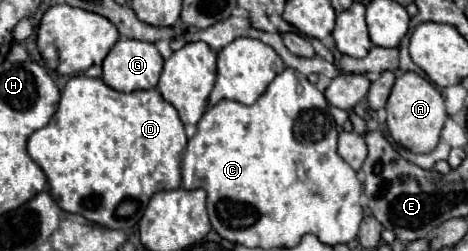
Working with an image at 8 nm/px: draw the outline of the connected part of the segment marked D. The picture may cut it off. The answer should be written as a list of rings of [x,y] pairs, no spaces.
[[[76,75],[62,89],[58,111],[50,123],[30,137],[28,155],[46,173],[50,195],[60,209],[78,213],[102,227],[114,227],[130,233],[136,229],[146,203],[156,191],[170,191],[180,187],[180,155],[184,147],[184,123],[180,121],[178,111],[174,111],[174,107],[162,99],[160,91],[148,89],[126,95],[110,89],[102,79]]]

